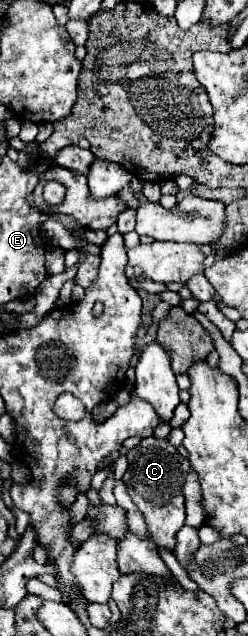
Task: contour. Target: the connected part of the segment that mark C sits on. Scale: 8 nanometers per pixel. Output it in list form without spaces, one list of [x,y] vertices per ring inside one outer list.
[[[156,437],[142,439],[138,447],[130,449],[128,461],[130,465],[122,481],[134,505],[144,515],[154,543],[172,551],[176,545],[176,533],[182,529],[184,519],[186,519],[182,485],[184,485],[184,477],[188,473],[190,461],[184,459],[168,439],[156,439]]]

